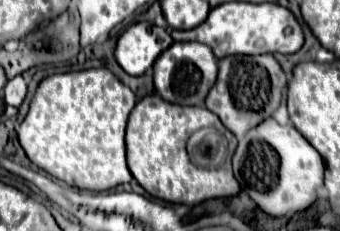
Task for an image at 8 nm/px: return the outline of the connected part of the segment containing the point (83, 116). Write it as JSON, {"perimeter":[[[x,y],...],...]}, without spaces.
{"perimeter":[[[86,69],[46,77],[30,103],[30,111],[18,127],[18,139],[26,157],[52,177],[66,181],[72,187],[88,191],[108,191],[130,183],[132,173],[126,165],[126,119],[136,105],[136,95],[120,83],[108,69]]]}

